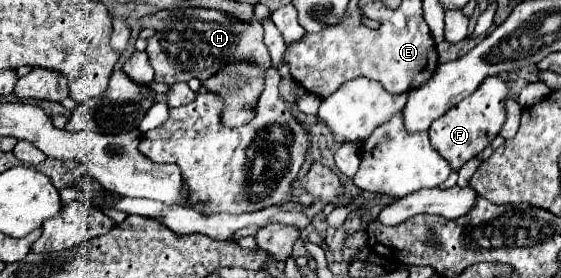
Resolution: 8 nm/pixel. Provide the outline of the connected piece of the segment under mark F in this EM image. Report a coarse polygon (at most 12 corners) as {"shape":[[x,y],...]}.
{"shape":[[500,76],[436,118],[434,150],[458,172],[504,124]]}

